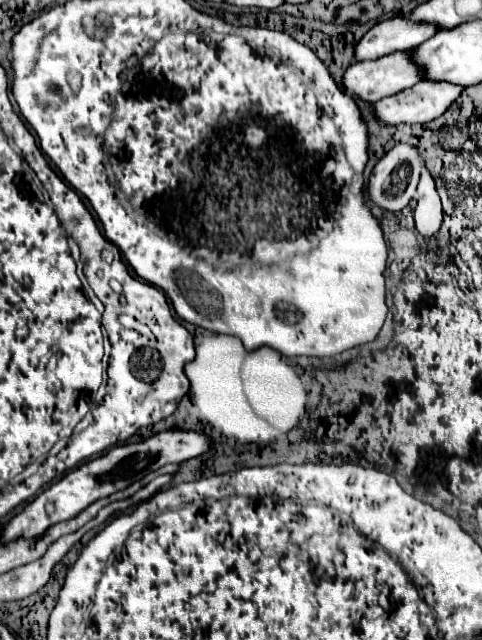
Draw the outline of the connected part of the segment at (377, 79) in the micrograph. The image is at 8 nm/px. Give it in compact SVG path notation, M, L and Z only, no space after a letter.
M394 52L380 60L352 64L342 76L342 90L364 102L378 102L410 88L420 82L420 76L416 78L416 68L412 68L404 56L408 56L408 52Z

